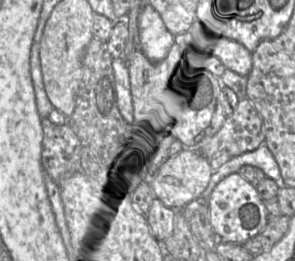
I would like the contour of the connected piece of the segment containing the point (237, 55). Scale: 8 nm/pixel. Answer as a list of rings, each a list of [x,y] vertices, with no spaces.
[[[202,24],[195,29],[195,36],[204,48],[222,64],[242,76],[252,69],[252,52],[238,41],[223,37]]]

